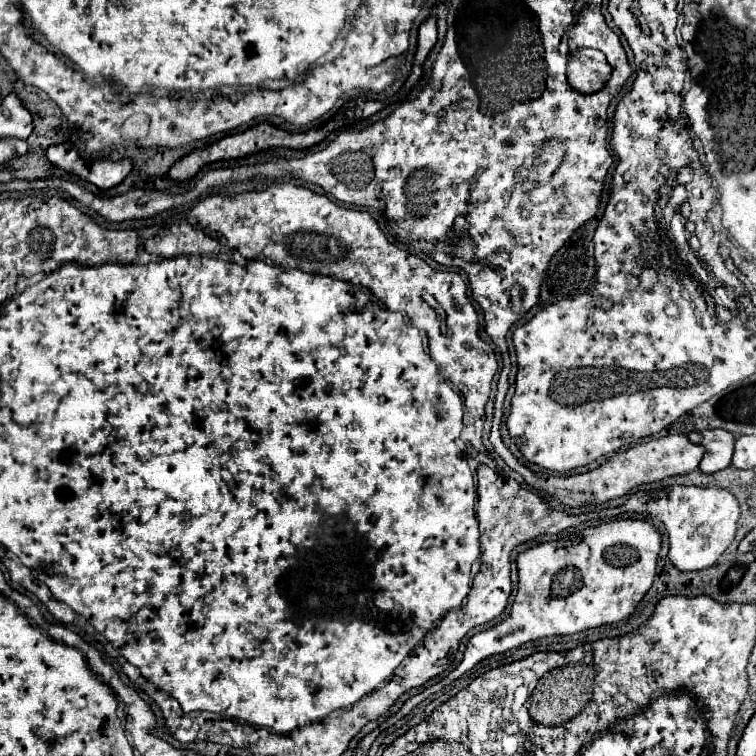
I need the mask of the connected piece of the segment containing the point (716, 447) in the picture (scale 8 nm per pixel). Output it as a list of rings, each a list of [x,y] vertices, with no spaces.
[[[702,430],[700,442],[704,448],[704,458],[700,462],[700,472],[714,474],[732,462],[734,454],[734,436],[726,430]]]

